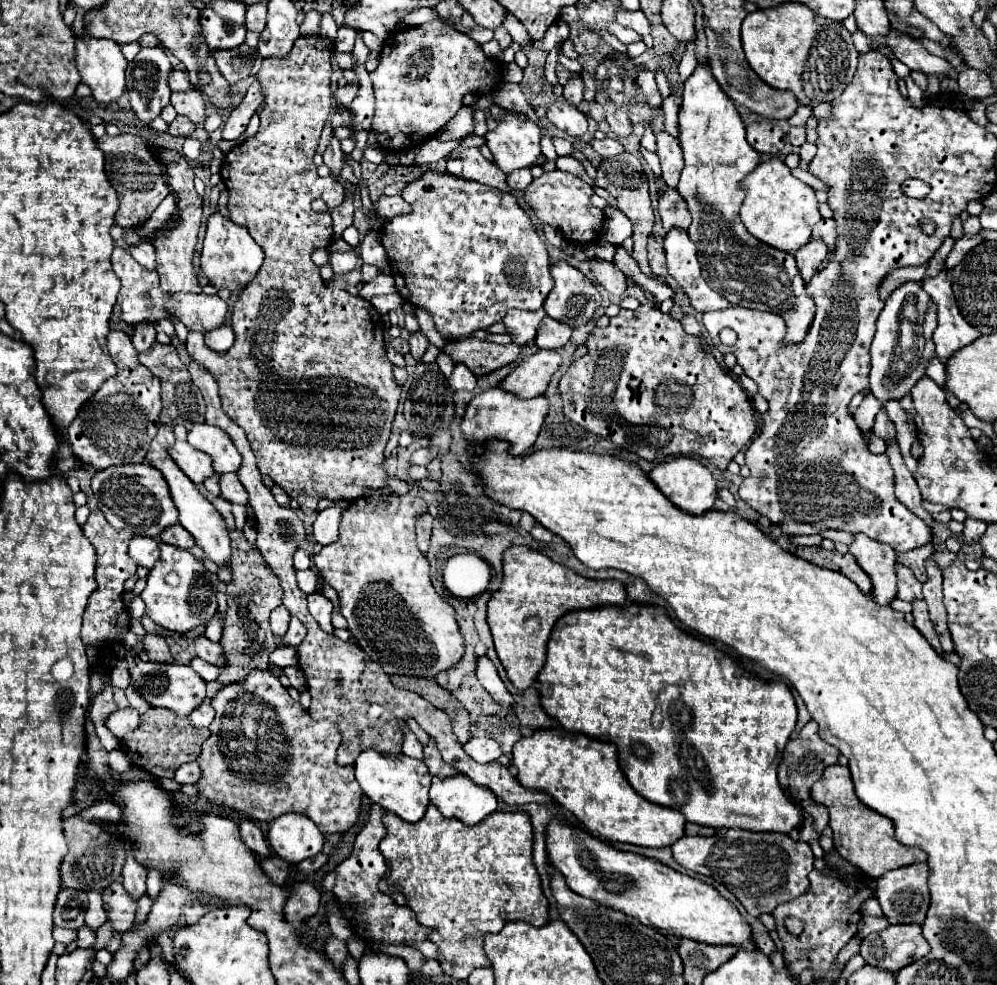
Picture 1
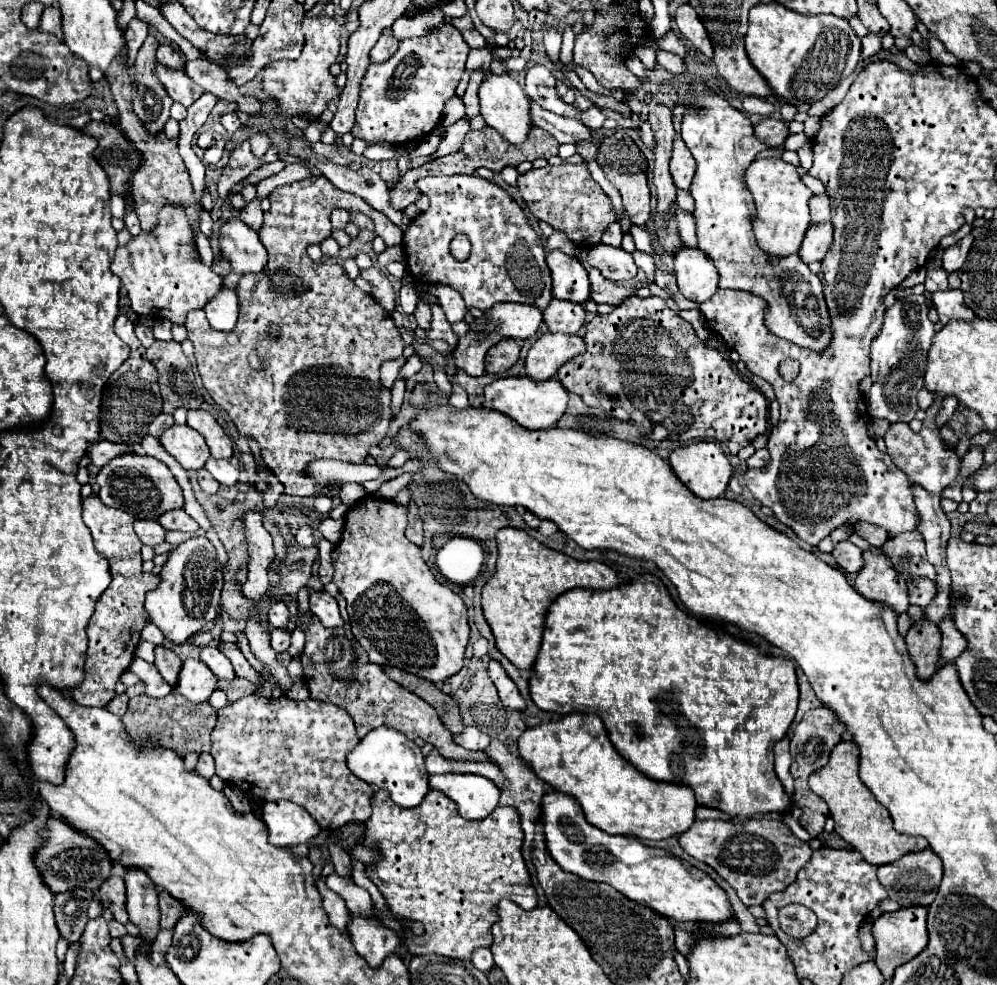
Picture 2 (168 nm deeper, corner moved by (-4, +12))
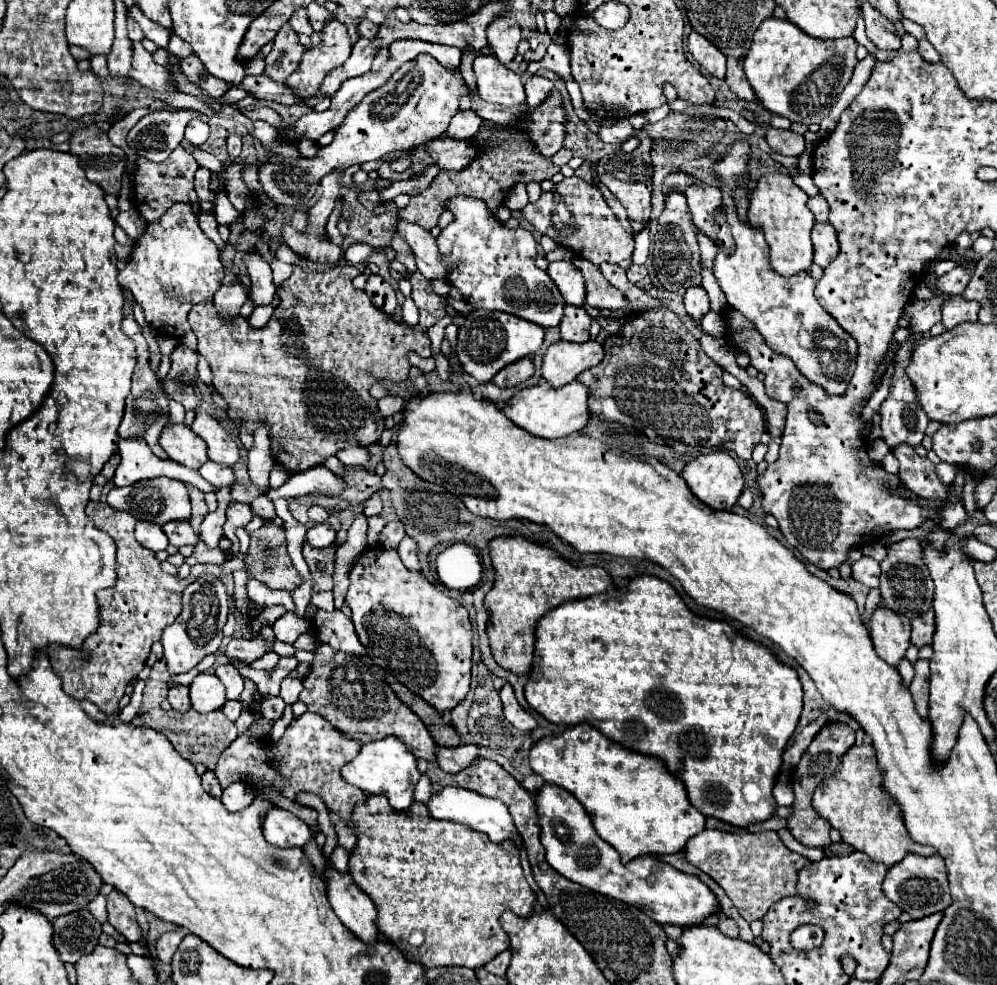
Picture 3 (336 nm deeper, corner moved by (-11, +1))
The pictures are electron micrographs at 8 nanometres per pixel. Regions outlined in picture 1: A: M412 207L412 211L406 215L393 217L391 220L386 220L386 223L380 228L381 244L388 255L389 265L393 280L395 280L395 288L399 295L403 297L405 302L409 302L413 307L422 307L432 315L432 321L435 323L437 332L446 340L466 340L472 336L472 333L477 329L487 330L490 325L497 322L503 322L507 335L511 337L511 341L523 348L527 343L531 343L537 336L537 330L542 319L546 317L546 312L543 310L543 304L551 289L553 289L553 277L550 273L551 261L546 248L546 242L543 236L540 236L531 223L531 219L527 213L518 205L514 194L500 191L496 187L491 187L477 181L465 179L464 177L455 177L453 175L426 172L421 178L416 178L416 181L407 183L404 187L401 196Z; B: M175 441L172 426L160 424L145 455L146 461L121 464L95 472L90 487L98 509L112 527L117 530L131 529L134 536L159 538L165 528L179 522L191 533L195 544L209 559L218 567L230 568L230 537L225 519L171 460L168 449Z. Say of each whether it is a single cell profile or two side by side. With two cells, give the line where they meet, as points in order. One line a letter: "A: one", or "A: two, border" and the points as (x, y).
A: two, border (542, 308), (535, 310), (512, 308), (502, 318), (503, 321)
B: two, border (145, 461), (152, 464), (166, 481), (170, 496), (176, 506), (178, 521)

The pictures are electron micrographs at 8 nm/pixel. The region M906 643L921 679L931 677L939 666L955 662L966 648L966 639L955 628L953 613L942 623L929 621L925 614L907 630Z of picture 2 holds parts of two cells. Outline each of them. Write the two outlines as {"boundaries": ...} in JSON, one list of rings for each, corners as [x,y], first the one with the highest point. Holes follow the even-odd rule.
{"boundaries":[[[[953,613],[948,614],[942,623],[938,624],[942,633],[942,649],[940,651],[940,664],[955,662],[959,654],[966,648],[966,639],[955,628]]],[[[925,614],[907,630],[906,643],[911,660],[921,679],[931,677],[940,664],[942,633],[938,624],[932,623]]]]}

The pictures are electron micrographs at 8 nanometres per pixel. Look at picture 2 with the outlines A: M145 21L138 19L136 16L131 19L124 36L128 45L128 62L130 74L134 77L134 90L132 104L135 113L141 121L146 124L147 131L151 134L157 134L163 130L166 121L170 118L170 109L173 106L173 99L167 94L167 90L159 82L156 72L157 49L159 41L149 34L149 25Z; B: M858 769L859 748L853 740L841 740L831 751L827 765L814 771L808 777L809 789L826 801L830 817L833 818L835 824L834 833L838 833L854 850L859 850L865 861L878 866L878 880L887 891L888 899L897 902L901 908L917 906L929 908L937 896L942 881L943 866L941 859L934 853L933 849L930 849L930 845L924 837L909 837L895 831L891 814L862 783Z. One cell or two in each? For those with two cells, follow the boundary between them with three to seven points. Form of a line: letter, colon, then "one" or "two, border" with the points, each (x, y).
A: two, border (150, 34), (138, 48), (129, 67)
B: two, border (929, 847), (927, 846), (916, 852), (908, 852), (897, 860), (892, 860), (878, 866)

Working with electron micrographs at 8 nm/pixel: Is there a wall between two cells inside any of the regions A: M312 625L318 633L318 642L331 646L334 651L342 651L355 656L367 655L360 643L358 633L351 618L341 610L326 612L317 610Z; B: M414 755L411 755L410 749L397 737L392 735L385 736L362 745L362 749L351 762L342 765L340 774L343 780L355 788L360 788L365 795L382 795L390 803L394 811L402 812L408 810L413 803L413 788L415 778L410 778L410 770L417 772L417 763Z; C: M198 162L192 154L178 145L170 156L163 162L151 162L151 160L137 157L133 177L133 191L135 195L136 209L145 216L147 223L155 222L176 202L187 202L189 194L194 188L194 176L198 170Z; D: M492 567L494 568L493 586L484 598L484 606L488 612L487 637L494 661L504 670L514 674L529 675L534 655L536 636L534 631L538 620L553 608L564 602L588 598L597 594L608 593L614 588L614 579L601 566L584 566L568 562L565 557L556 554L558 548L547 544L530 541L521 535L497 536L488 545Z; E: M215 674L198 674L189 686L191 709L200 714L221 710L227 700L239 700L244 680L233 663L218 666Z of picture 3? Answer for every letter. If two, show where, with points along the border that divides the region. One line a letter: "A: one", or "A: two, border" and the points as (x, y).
A: one
B: one
C: one
D: one
E: two, border (215, 674), (221, 681), (227, 699)

